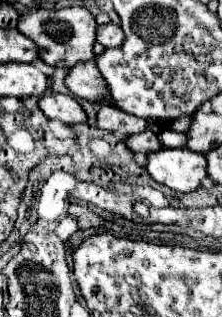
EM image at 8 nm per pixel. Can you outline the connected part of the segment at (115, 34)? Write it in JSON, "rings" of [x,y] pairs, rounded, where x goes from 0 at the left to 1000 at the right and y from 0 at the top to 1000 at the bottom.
{"rings":[[[514,73],[441,85],[441,136],[459,136],[468,148],[495,148],[495,155],[550,148],[559,123],[568,123],[559,98],[532,79],[514,79]]]}

